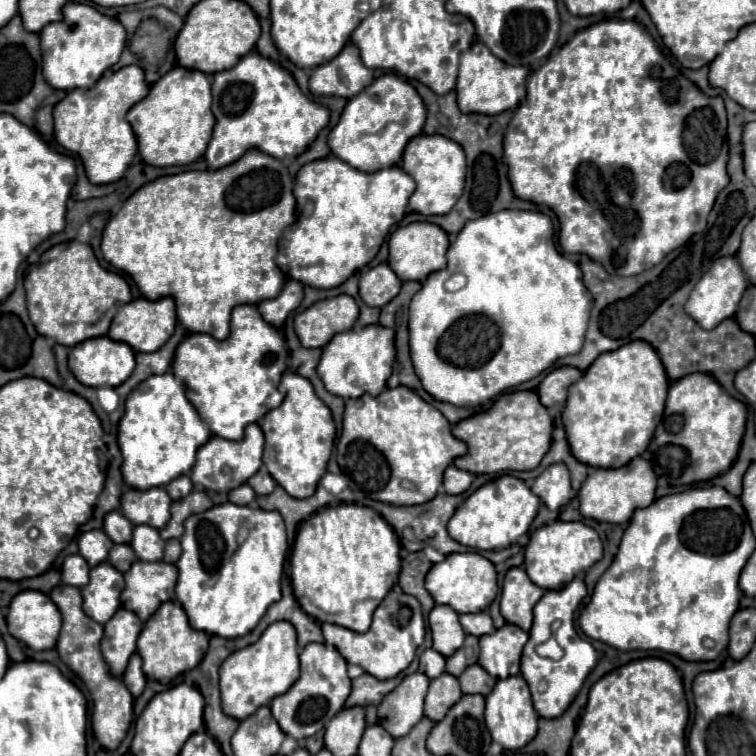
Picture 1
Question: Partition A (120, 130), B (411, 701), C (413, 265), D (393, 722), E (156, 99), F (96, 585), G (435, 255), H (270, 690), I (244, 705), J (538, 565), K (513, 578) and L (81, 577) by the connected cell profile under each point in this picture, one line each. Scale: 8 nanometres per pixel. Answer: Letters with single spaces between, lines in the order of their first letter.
A
B D
C G
E
F
H I
J
K
L

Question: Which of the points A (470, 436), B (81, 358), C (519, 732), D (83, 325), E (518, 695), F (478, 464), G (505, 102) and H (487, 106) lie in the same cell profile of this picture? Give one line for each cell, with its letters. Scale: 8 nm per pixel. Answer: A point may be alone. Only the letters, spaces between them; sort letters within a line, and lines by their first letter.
A F
B
C E
D
G H

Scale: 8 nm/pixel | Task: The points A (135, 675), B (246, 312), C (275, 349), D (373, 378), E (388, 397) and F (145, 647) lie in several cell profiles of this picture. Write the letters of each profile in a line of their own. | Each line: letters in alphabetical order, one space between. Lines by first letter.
A
B C
D
E
F

